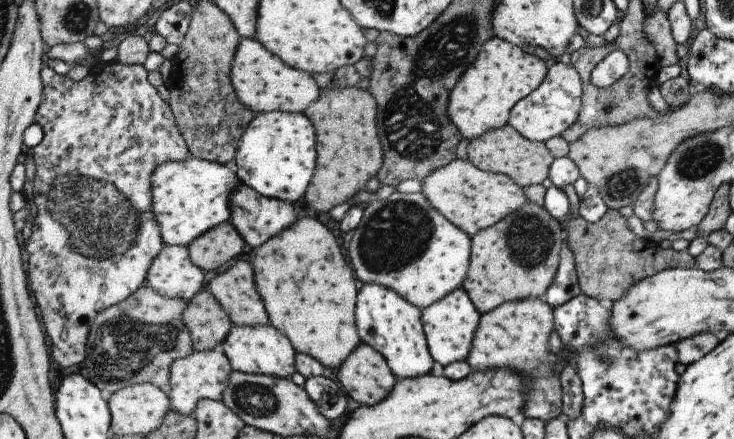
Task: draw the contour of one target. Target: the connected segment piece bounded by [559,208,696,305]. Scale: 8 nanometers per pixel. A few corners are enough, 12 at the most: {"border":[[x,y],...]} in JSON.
{"border":[[607,208],[559,224],[580,293],[607,305],[643,277],[690,269]]}

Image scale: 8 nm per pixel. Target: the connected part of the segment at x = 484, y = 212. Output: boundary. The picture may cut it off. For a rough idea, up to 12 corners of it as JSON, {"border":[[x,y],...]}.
{"border":[[455,158],[420,193],[469,236],[527,201],[508,176]]}

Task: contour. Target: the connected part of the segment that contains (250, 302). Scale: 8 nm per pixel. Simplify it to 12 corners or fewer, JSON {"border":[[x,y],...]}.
{"border":[[236,259],[208,277],[231,324],[267,324],[251,266]]}

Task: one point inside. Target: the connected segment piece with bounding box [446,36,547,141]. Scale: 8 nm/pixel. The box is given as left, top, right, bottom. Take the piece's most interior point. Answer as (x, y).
(501, 74)

